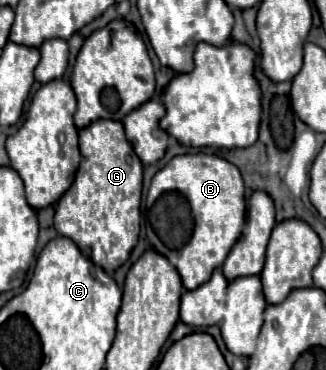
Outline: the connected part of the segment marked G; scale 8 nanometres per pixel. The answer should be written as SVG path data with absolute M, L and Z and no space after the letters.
M96 120L88 128L80 130L80 154L82 162L78 166L76 178L68 192L58 200L56 204L56 214L54 214L54 228L62 234L68 236L70 240L76 242L80 252L88 256L90 250L90 260L104 268L108 274L112 274L126 258L130 256L138 232L140 232L140 196L142 196L142 162L132 152L132 146L128 144L124 136L124 126L118 120Z

